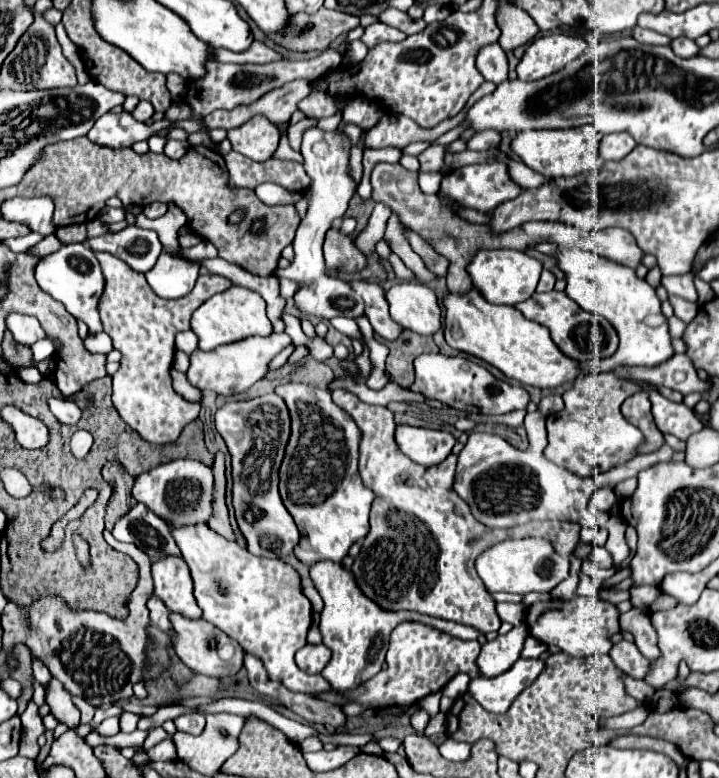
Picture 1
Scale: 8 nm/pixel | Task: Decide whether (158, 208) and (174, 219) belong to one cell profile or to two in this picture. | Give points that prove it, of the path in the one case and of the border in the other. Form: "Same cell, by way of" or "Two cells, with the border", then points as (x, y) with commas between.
Two cells, with the border (141, 210), (147, 218), (152, 220), (159, 219), (167, 213), (168, 204)

